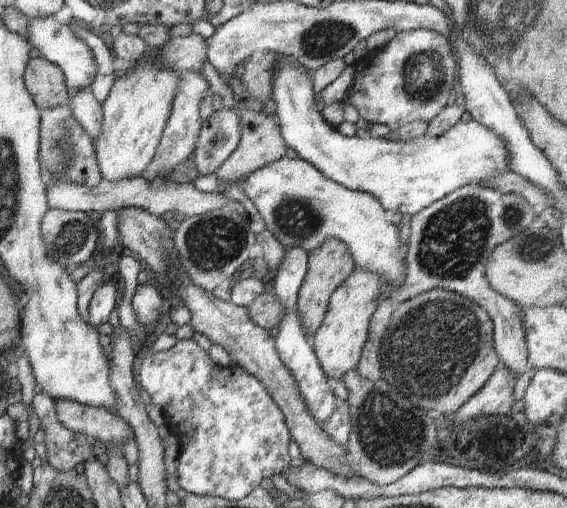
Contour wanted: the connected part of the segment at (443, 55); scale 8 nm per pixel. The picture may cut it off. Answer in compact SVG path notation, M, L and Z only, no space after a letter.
M430 29L400 31L384 48L369 51L369 56L360 60L360 70L355 74L353 87L345 94L344 100L356 108L359 117L371 127L383 124L395 131L414 121L429 123L448 104L457 72L457 62L445 36Z

